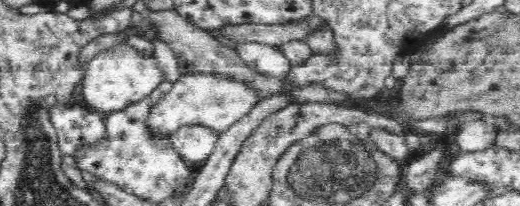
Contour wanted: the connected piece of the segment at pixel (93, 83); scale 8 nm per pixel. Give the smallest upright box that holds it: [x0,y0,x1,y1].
[81,45,163,116]

